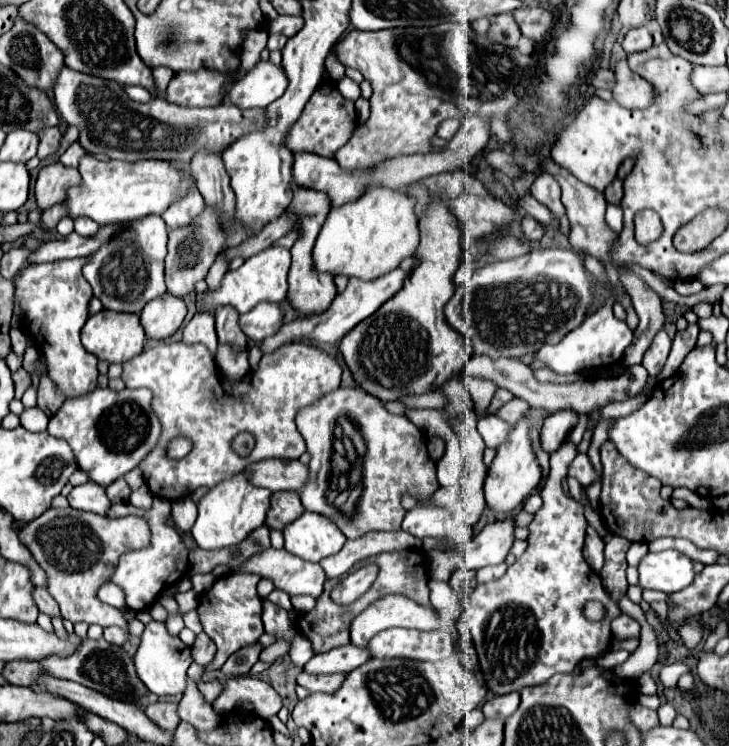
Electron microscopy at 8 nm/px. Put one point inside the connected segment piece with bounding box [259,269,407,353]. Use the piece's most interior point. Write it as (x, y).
(361, 298)

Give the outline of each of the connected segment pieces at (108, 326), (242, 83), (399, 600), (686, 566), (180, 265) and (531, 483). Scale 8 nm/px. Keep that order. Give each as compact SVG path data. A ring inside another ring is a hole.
M99 311L97 315L91 315L81 331L81 341L83 347L93 353L97 359L111 363L125 363L129 359L133 359L135 355L139 355L143 351L145 345L145 331L139 323L139 315L131 315L131 313L115 313L115 311Z
M259 61L245 77L233 83L231 91L227 93L227 101L241 109L265 109L285 93L287 83L289 81L281 65Z
M385 595L353 619L351 643L365 647L373 635L389 627L435 631L441 629L441 619L431 605L413 603L405 595Z
M673 549L661 553L647 553L637 569L641 589L655 589L667 595L685 589L695 577L693 561Z
M205 207L203 215L193 221L191 225L187 227L179 227L179 229L171 229L169 231L169 241L167 241L167 257L165 257L165 283L167 283L167 293L169 295L175 295L175 297L185 297L193 291L195 283L205 279L215 255L231 245L231 247L237 247L241 241L247 239L247 233L243 231L241 223L239 221L233 221L233 227L231 227L231 235L223 233L221 227L219 227L219 217L215 215L213 209Z
M523 417L513 427L509 441L497 449L497 457L489 467L485 487L483 487L487 507L493 509L495 513L509 513L515 507L519 507L535 491L539 481L541 481L541 467L537 463L537 457L529 441L529 417Z

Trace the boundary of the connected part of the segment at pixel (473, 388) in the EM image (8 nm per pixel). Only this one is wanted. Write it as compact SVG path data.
M463 375L463 381L467 383L469 391L473 393L473 401L475 401L475 409L485 413L497 387L493 387L493 383L489 383L487 379L467 379L467 375Z

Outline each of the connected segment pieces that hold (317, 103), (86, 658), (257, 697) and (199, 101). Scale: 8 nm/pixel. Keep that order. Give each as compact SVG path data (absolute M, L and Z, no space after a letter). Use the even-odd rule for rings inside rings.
M327 79L321 83L321 87L315 89L311 99L307 101L301 117L293 123L291 131L285 137L285 145L289 151L305 151L305 153L315 153L321 157L333 157L339 147L343 147L349 137L353 135L357 127L357 111L355 103L347 101L343 95L339 95L335 81Z
M83 639L77 645L77 651L73 651L73 655L65 655L65 657L55 655L53 659L45 659L45 663L41 663L41 667L47 675L53 675L57 679L71 679L71 681L81 683L89 689L95 689L107 697L123 699L129 703L137 703L147 693L147 687L137 677L133 659L121 647L113 647L105 639Z
M249 675L229 677L213 709L223 715L239 703L251 703L255 713L259 713L263 719L275 715L281 709L281 697L277 695L277 691L271 689L269 683L257 677L249 677Z
M181 71L177 73L167 91L165 101L185 107L217 107L225 99L227 75L217 75L217 71Z

